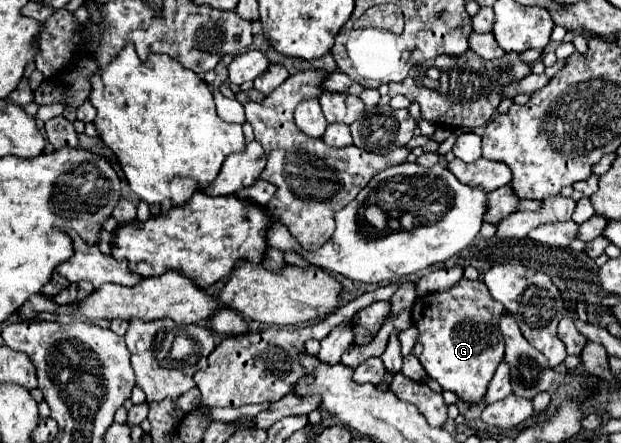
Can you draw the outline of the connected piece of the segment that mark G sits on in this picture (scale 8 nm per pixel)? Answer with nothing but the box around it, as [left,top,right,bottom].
[411,279,505,403]

